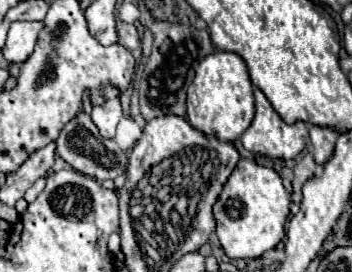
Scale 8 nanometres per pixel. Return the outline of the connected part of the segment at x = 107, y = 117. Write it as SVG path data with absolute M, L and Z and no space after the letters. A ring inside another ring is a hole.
M107 88L105 98L107 98L107 102L103 106L93 108L91 120L99 128L103 138L115 138L117 122L123 116L123 110L121 110L121 104L119 104L119 90L117 88Z

